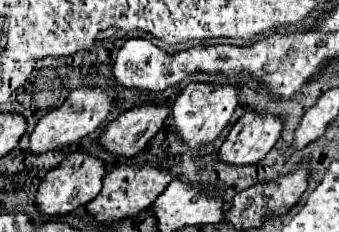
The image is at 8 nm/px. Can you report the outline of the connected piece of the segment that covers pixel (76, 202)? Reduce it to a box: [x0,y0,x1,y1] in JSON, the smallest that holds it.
[34,152,104,216]

